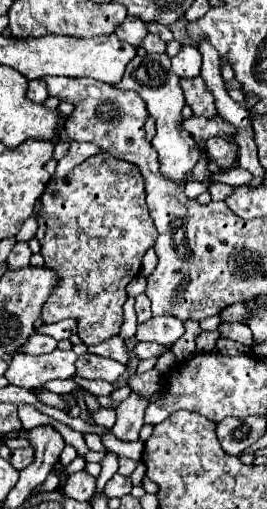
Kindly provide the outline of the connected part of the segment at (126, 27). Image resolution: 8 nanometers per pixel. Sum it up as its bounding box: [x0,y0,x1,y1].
[115,16,147,46]

